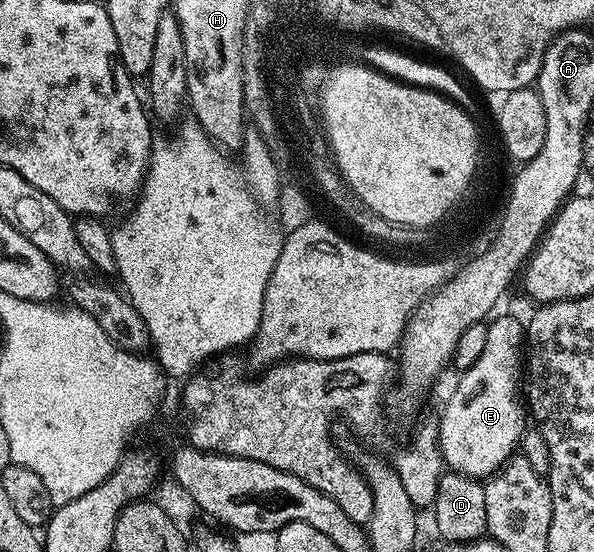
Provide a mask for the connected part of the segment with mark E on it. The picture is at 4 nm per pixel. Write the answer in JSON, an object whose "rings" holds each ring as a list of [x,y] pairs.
{"rings":[[[497,316],[487,323],[484,350],[476,362],[458,376],[458,385],[455,386],[450,401],[443,406],[442,416],[437,417],[438,445],[445,467],[451,472],[475,478],[489,478],[498,472],[515,455],[516,449],[522,443],[522,434],[528,427],[528,412],[520,391],[524,380],[524,324],[514,316]]]}

